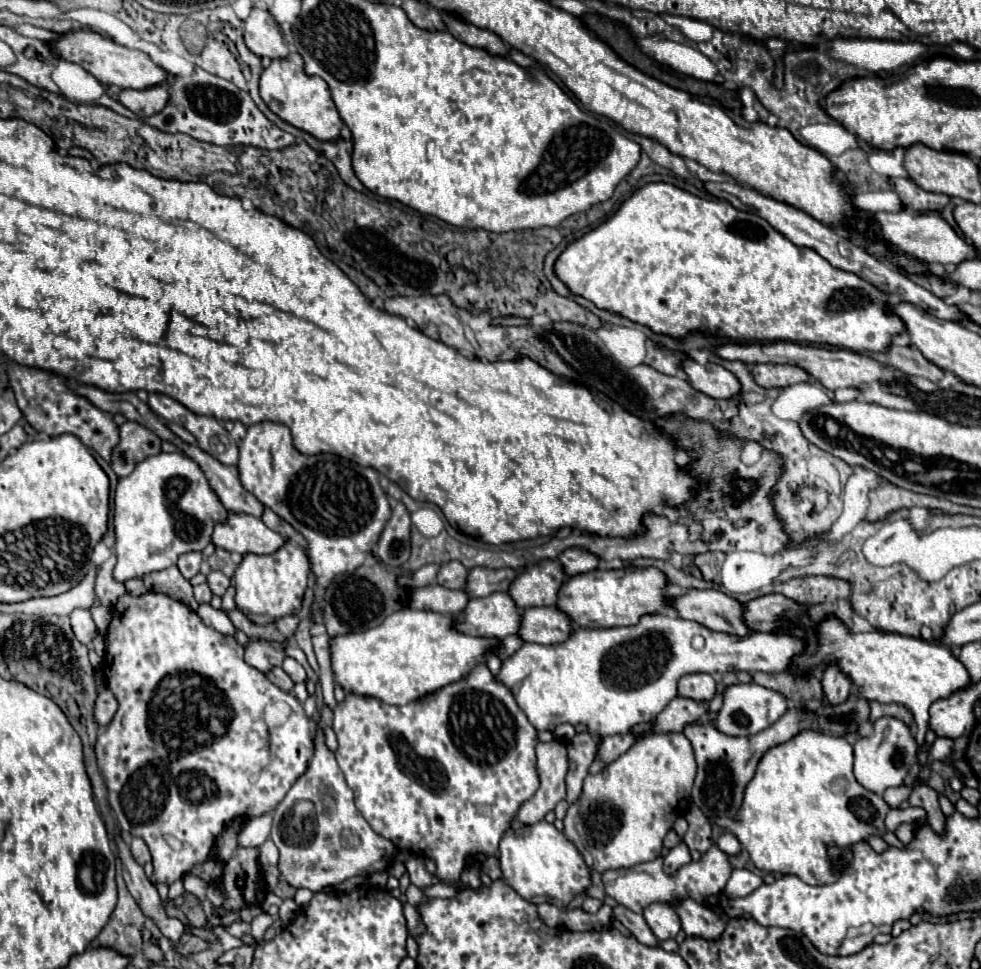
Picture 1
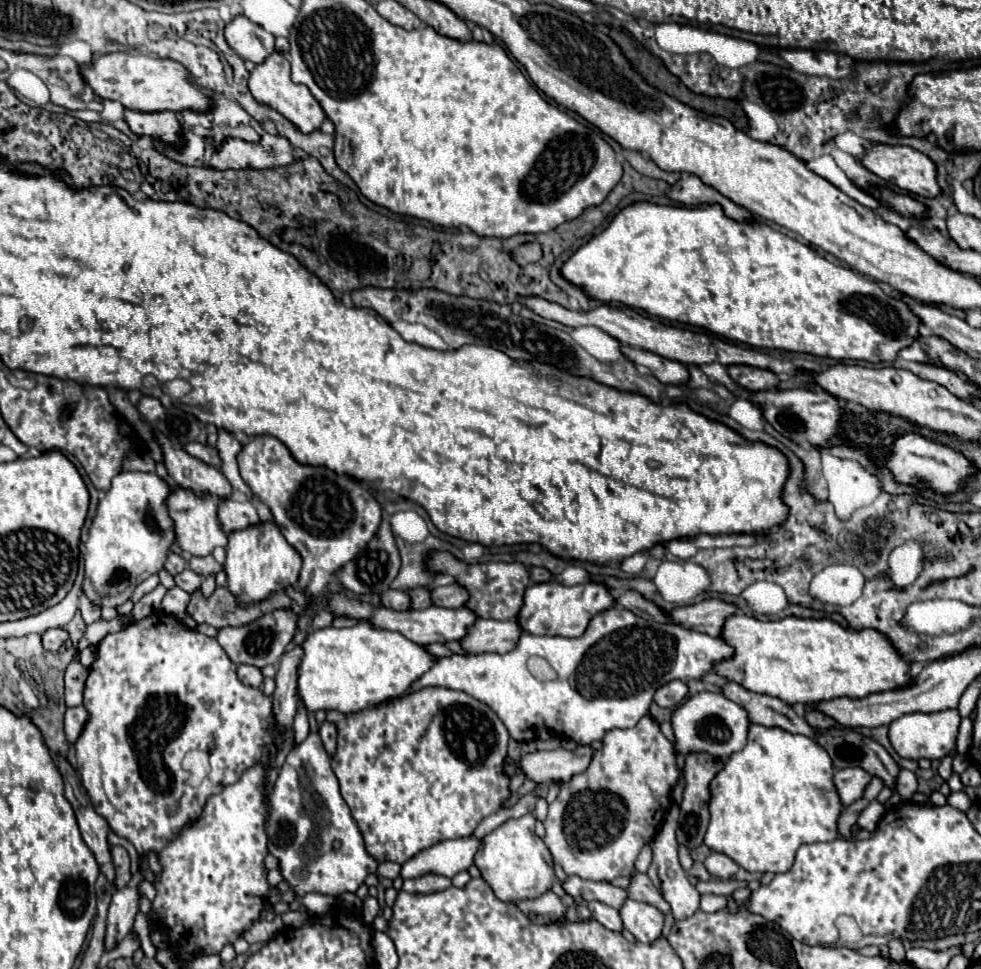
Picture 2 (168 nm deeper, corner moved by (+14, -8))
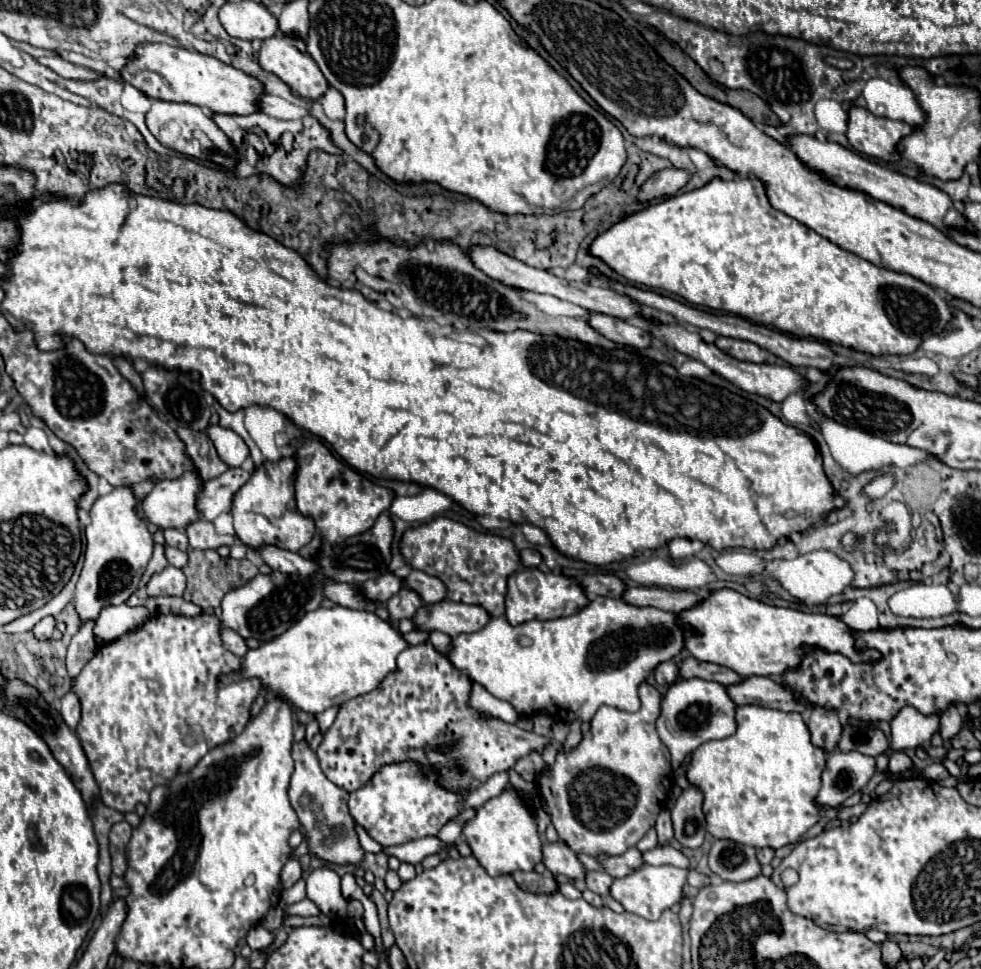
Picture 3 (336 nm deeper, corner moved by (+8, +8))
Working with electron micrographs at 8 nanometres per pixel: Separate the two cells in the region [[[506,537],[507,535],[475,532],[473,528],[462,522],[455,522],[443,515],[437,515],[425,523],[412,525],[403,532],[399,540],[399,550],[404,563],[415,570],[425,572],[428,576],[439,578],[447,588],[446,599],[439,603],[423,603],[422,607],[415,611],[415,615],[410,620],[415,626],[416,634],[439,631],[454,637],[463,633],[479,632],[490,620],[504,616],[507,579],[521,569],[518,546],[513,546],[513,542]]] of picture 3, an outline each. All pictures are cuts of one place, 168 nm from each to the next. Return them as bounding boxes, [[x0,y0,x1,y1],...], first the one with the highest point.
[[399,515,521,619],[410,599,492,637]]

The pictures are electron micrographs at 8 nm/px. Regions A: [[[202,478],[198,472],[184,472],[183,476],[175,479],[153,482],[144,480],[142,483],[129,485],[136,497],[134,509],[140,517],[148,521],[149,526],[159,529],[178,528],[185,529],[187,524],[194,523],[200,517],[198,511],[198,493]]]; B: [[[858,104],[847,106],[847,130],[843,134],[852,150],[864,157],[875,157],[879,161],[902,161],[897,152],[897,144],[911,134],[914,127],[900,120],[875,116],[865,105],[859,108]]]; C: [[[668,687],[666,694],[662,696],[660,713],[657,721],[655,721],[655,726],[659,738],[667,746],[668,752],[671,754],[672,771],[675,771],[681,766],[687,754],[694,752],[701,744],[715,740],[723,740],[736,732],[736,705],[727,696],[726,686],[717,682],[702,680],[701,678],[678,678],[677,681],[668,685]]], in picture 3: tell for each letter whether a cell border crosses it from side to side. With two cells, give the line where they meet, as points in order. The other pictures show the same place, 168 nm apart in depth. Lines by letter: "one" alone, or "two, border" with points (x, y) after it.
A: two, border (157, 482), (140, 502), (139, 506), (143, 516)
B: one
C: one

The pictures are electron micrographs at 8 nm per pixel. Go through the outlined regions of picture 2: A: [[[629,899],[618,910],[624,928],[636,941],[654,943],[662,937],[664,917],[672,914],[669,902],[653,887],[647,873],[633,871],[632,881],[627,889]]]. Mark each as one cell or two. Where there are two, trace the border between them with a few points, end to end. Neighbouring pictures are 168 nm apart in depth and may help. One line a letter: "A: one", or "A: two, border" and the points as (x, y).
A: two, border (629, 899), (650, 903), (663, 917)

